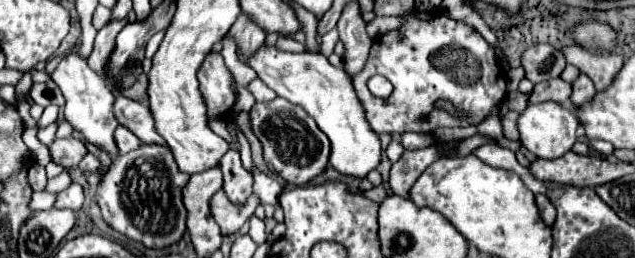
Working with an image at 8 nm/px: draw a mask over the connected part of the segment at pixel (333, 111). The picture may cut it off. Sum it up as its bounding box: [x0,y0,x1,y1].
[250,45,382,179]

